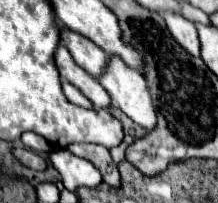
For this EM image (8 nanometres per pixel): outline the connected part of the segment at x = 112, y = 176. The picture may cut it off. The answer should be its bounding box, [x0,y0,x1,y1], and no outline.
[66,143,118,187]

